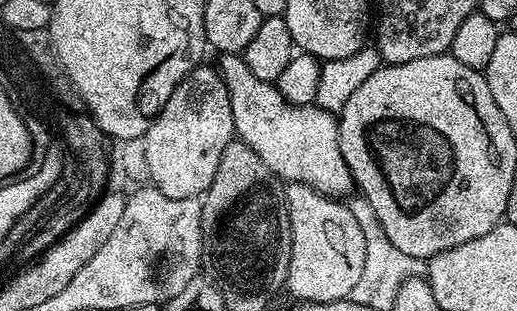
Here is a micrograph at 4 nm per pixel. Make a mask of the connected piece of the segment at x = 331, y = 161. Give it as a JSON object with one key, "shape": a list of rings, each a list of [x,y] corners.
{"shape":[[[242,53],[219,54],[217,60],[221,80],[231,93],[238,141],[249,144],[257,156],[265,160],[265,168],[272,170],[284,183],[300,182],[336,200],[350,195],[353,181],[349,164],[345,164],[345,156],[341,156],[338,117],[317,104],[294,106],[287,102],[276,83],[257,80],[257,76],[249,72],[249,64],[245,64]]]}

